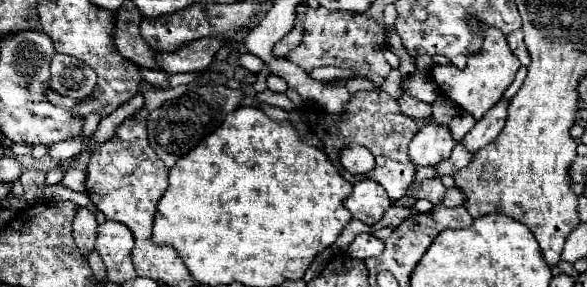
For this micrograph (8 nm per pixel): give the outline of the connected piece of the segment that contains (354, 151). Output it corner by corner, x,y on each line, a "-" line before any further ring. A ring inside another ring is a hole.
356,143
345,146
340,152
339,159
349,173
367,173
375,165
369,149

